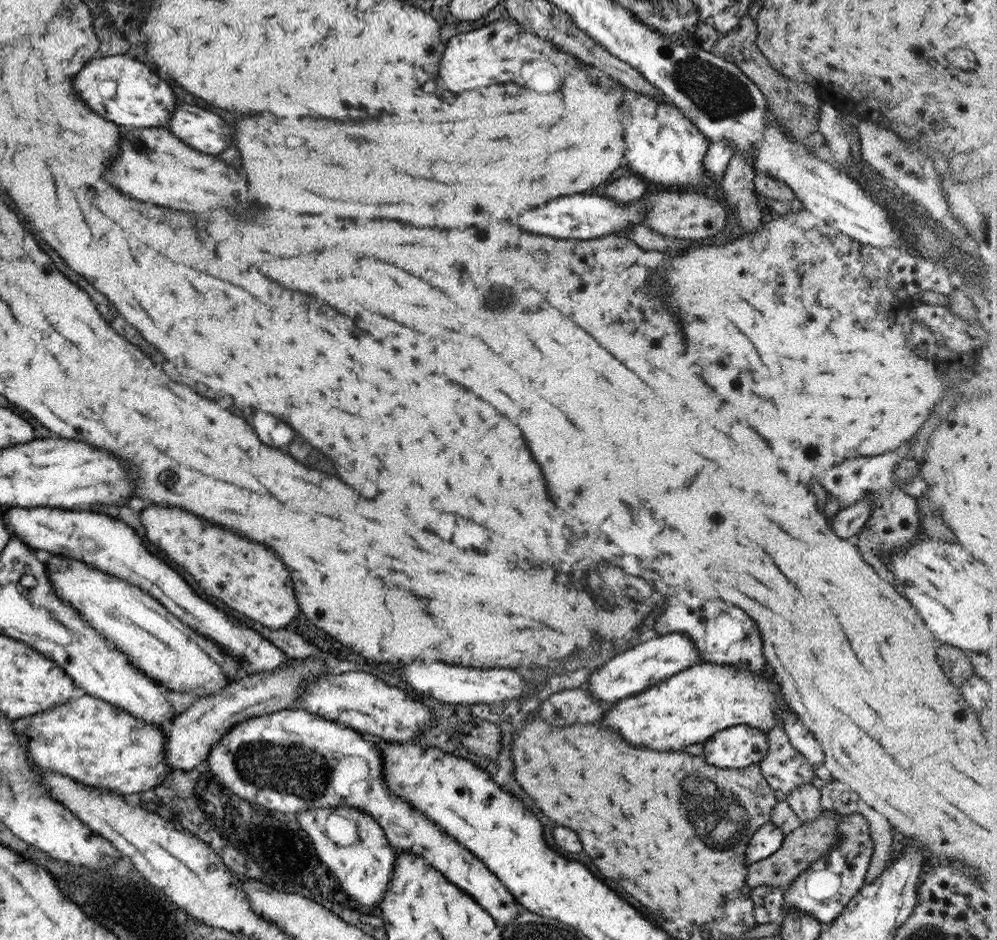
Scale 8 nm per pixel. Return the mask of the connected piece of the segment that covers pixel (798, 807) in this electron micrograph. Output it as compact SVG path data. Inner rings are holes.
M800 784L798 788L788 792L785 802L801 824L811 823L822 812L820 792L815 787L810 787L807 784Z

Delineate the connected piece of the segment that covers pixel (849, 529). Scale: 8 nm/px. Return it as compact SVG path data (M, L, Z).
M871 493L855 504L836 512L832 519L827 519L827 524L837 536L848 540L851 536L858 534L873 507L875 507L875 495Z

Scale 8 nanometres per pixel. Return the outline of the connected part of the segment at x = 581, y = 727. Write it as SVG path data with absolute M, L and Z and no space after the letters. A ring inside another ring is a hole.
M533 712L530 718L523 723L523 727L520 729L519 726L512 727L511 731L505 736L505 743L506 745L509 744L509 754L513 758L513 774L515 774L517 784L533 798L537 808L549 820L553 820L559 826L571 828L579 836L579 840L583 844L583 850L591 856L591 864L595 864L597 870L601 866L611 868L609 874L605 874L605 878L615 880L631 898L635 898L645 908L659 910L661 918L673 920L673 918L679 916L679 918L685 918L687 922L691 922L691 920L693 922L707 922L707 920L711 920L715 916L721 916L723 914L723 896L735 898L741 888L748 890L745 884L748 862L744 857L744 850L751 835L769 821L773 805L777 802L773 789L760 773L758 763L751 764L745 768L727 770L707 765L701 756L691 756L682 751L657 752L657 750L633 748L633 746L625 744L621 739L615 731L609 732L605 726L599 726L599 724L573 724L573 726L567 726L567 728L553 727L543 723L541 719L537 719ZM687 774L695 774L697 783L683 783L683 786L685 784L685 787L683 787L681 782L685 780ZM625 826L631 828L631 840L629 840L629 834L625 834Z

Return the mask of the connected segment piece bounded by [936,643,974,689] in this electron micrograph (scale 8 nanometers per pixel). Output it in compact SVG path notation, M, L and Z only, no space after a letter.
M937 643L937 646L936 656L939 658L942 670L951 684L960 689L960 684L969 679L974 672L971 663L968 661L967 652L945 643Z

